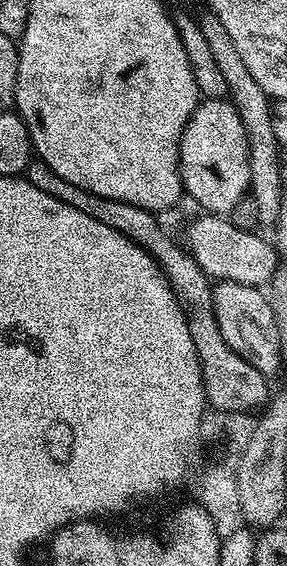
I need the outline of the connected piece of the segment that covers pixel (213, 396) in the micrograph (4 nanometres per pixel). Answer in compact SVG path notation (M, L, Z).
M38 158L31 160L23 174L27 182L41 192L58 198L85 215L93 216L95 220L100 220L101 224L121 232L150 252L166 276L167 283L185 316L186 328L192 337L193 348L197 352L202 372L204 399L214 411L238 414L237 412L249 412L257 407L260 409L267 402L271 392L270 388L267 388L268 377L249 364L239 353L233 352L220 334L220 325L215 318L214 287L210 278L193 260L191 254L163 230L156 219L158 217L152 211L127 204L125 201L109 200L108 197L97 196L88 190L78 188L77 185L61 179L53 168L49 168Z

